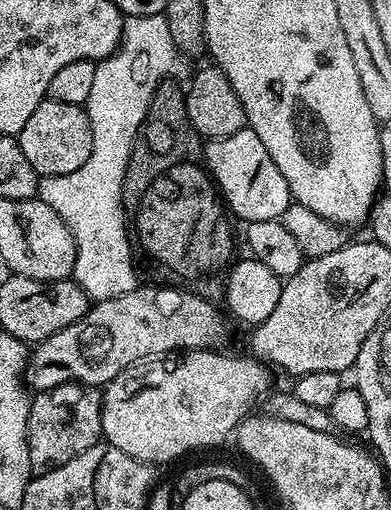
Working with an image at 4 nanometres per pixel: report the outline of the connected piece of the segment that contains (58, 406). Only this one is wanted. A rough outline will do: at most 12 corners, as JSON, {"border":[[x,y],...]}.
{"border":[[73,381],[33,394],[35,477],[102,435],[102,393]]}

